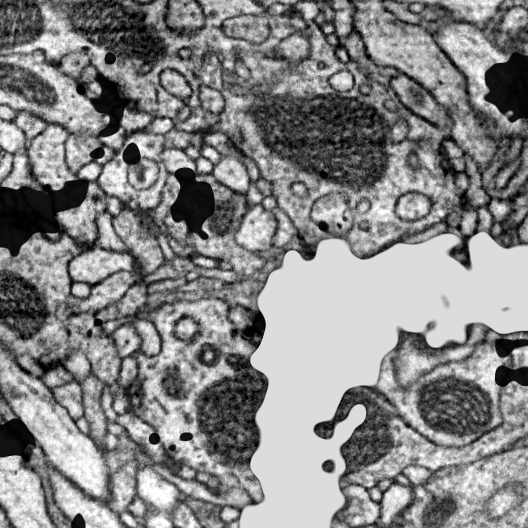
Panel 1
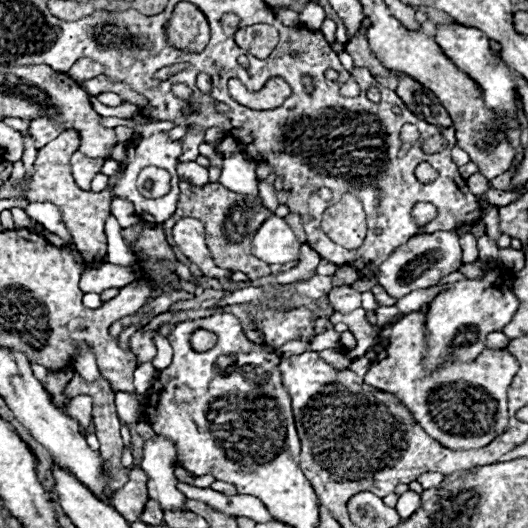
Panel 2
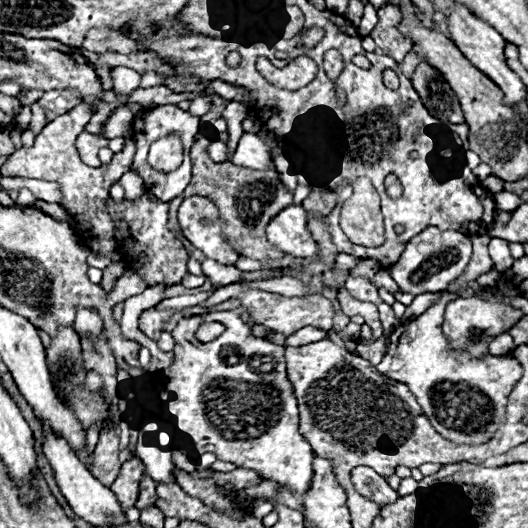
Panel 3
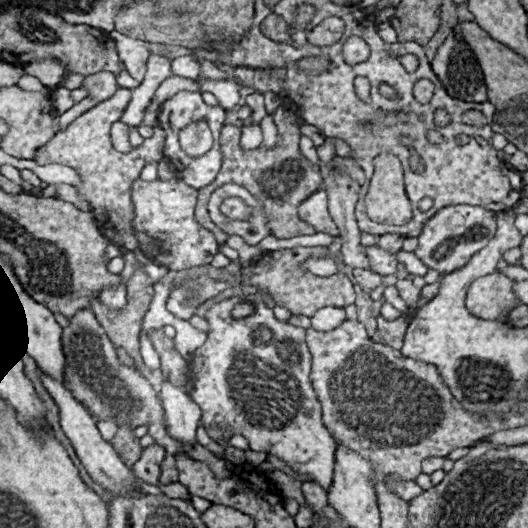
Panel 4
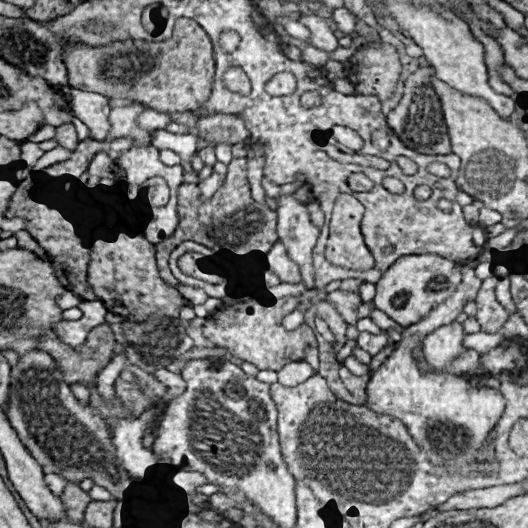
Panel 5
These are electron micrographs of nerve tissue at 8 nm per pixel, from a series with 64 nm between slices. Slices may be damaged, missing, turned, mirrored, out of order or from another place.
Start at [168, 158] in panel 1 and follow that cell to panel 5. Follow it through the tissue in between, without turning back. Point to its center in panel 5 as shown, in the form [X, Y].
[209, 187]

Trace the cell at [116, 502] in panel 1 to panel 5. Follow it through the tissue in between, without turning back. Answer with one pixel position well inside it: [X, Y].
[100, 516]

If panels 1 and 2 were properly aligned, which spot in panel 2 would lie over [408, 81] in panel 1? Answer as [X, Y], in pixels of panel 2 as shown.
[415, 88]

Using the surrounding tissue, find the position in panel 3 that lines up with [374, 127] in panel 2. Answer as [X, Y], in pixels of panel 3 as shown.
[392, 119]

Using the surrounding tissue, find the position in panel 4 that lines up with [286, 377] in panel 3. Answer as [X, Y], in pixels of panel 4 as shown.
[310, 364]

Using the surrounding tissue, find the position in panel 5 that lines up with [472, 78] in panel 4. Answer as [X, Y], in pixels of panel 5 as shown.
[434, 129]

